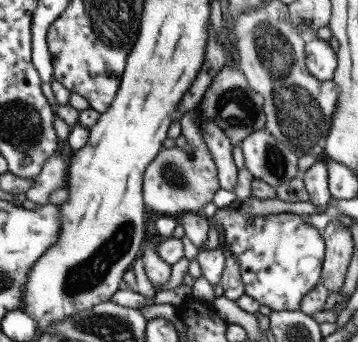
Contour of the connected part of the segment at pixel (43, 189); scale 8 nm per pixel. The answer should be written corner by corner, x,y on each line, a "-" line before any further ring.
58,153
53,154
42,164
39,174
34,176
33,186
25,191
25,199
38,206
47,203
49,193
65,187
67,163

